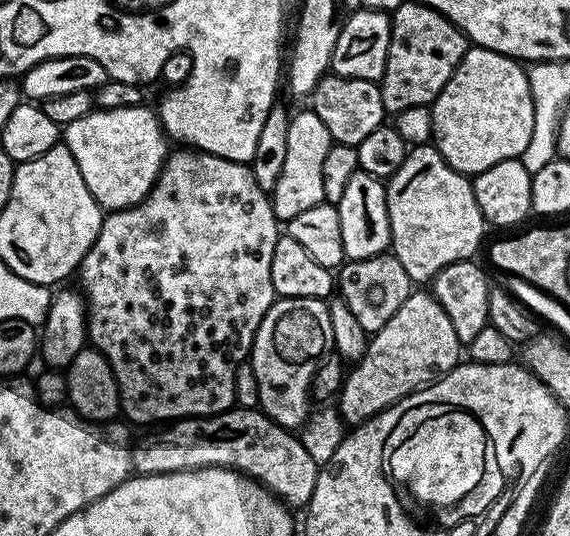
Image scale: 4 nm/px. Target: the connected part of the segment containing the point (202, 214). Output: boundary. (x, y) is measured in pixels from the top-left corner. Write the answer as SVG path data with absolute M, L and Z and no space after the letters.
M193 148L175 150L178 150L175 154L174 151L167 153L162 171L158 173L158 179L144 201L127 210L107 213L103 217L100 232L76 271L76 278L82 281L81 293L86 299L89 345L108 360L118 381L118 392L122 395L121 413L127 414L134 422L169 424L180 418L209 418L212 414L223 414L225 410L231 409L235 405L236 368L241 362L247 361L248 355L253 351L260 320L264 320L268 308L276 301L272 284L272 252L276 252L280 223L274 217L271 195L262 190L260 184L256 184L256 176L252 176L250 167L245 162L233 162Z

